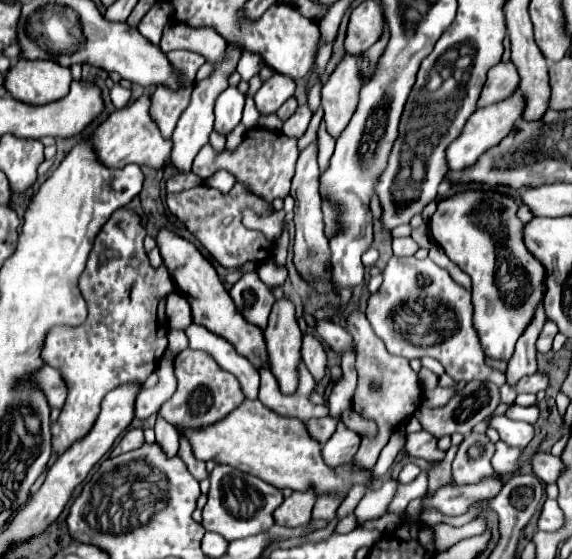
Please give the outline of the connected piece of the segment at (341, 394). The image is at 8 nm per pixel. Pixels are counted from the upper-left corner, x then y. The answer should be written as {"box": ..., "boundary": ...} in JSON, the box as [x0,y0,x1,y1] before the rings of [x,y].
{"box":[329,350,357,416],"boundary":[[[345,350],[343,352],[341,368],[343,368],[343,378],[333,388],[333,392],[329,396],[329,414],[331,416],[341,416],[341,412],[351,408],[351,404],[353,404],[353,392],[355,392],[355,386],[357,386],[355,352],[353,350]]]}

